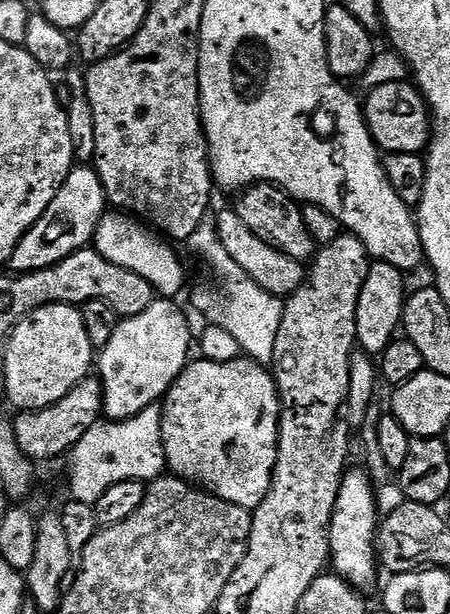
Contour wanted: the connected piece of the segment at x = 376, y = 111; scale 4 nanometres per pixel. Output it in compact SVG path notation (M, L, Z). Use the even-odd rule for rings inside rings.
M389 82L385 86L377 86L366 93L367 104L362 105L363 117L367 119L367 128L375 139L375 145L384 153L414 152L422 153L431 143L431 109L427 107L427 99L424 98L418 87L411 82Z

